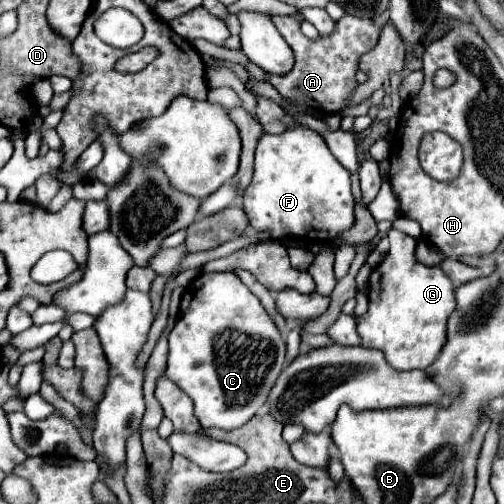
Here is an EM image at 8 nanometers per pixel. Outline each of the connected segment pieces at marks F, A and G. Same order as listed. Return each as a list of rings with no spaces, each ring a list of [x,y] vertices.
[[[296,121],[296,127],[282,135],[264,133],[260,137],[254,177],[244,193],[244,211],[254,231],[266,231],[276,241],[284,235],[314,239],[314,233],[328,233],[320,241],[332,241],[334,235],[354,225],[352,207],[350,171],[336,161],[316,131]]]
[[[274,15],[272,17],[276,29],[284,37],[284,41],[294,51],[294,67],[288,75],[270,75],[266,73],[266,81],[278,91],[284,93],[286,99],[304,105],[308,109],[320,109],[322,113],[340,113],[346,103],[350,101],[354,89],[358,87],[356,71],[360,57],[374,49],[380,37],[380,27],[374,25],[372,19],[346,15],[336,23],[334,35],[330,39],[316,39],[310,41],[300,31],[300,21],[296,15]]]
[[[390,229],[390,251],[370,275],[368,311],[356,317],[362,347],[378,349],[394,369],[426,369],[446,343],[446,319],[454,311],[454,283],[440,267],[422,265],[416,259],[416,241]]]

